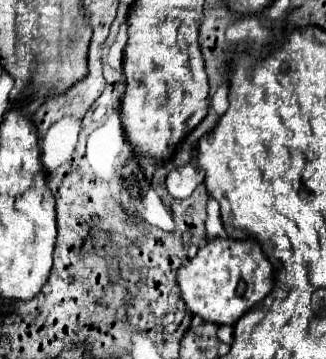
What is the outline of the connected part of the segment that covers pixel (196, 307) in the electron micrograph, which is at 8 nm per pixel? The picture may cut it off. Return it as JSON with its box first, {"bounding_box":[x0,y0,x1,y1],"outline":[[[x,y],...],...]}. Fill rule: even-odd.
{"bounding_box":[177,238,273,326],"outline":[[[215,238],[199,248],[197,256],[177,272],[181,298],[187,308],[207,322],[233,326],[239,316],[261,302],[273,288],[273,266],[257,240]]]}

